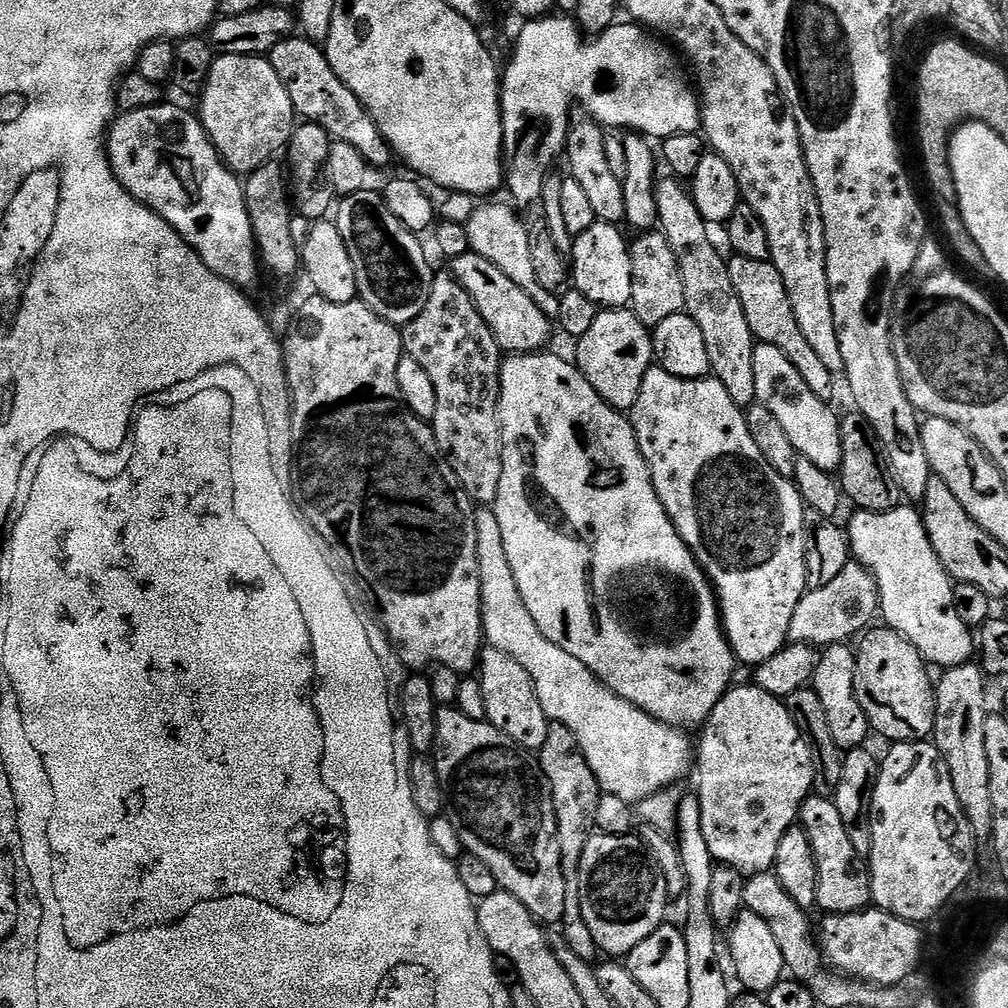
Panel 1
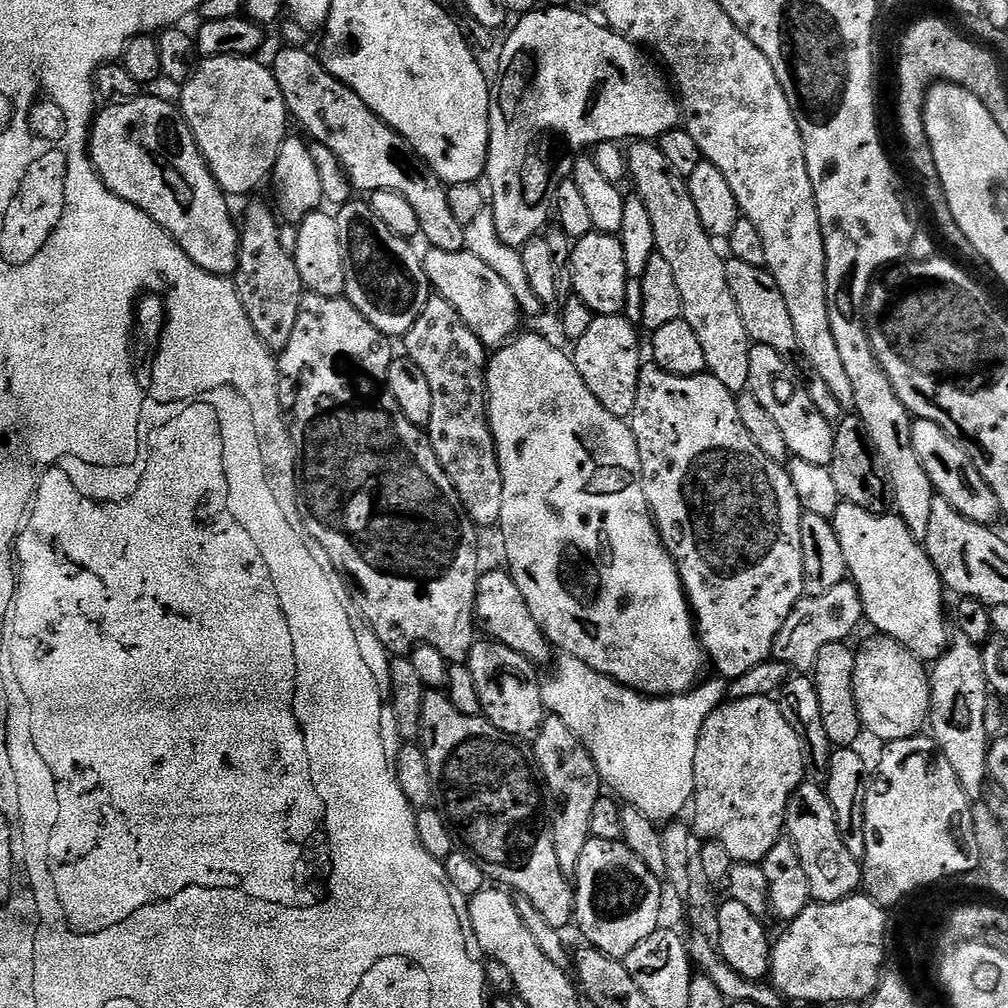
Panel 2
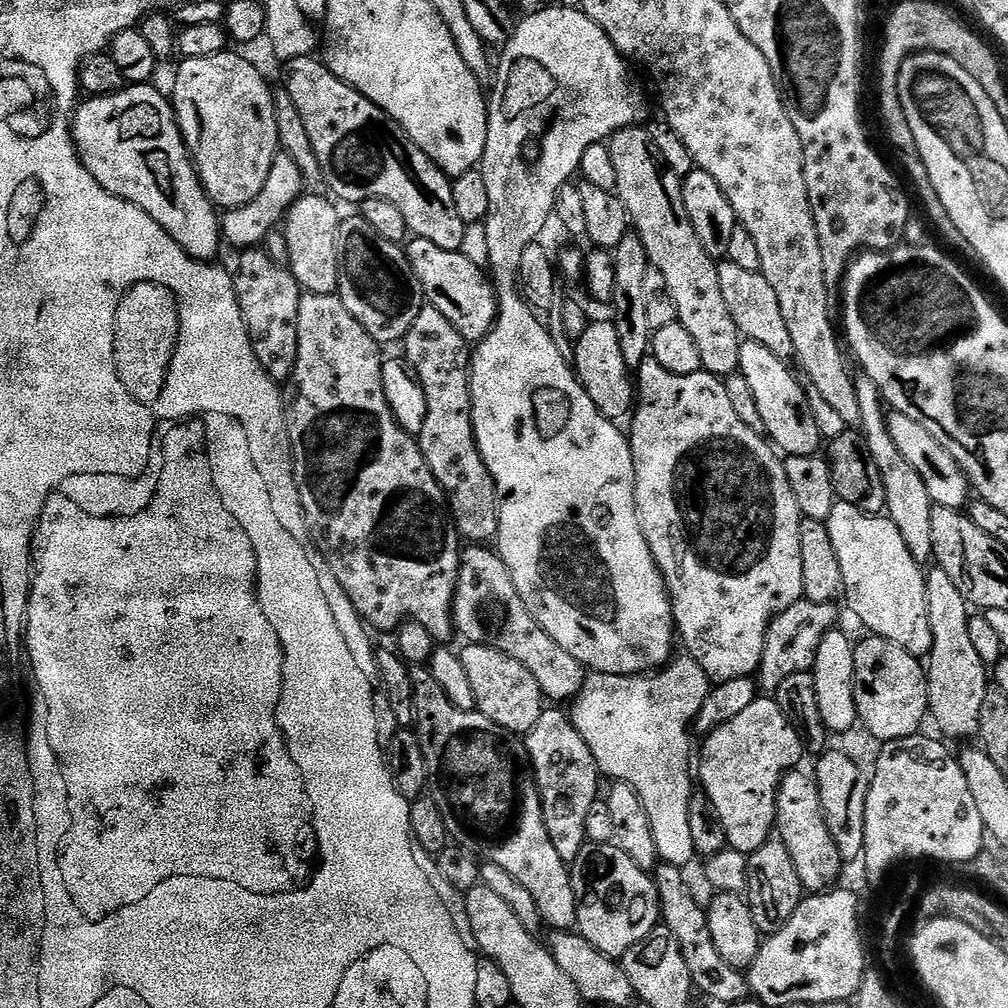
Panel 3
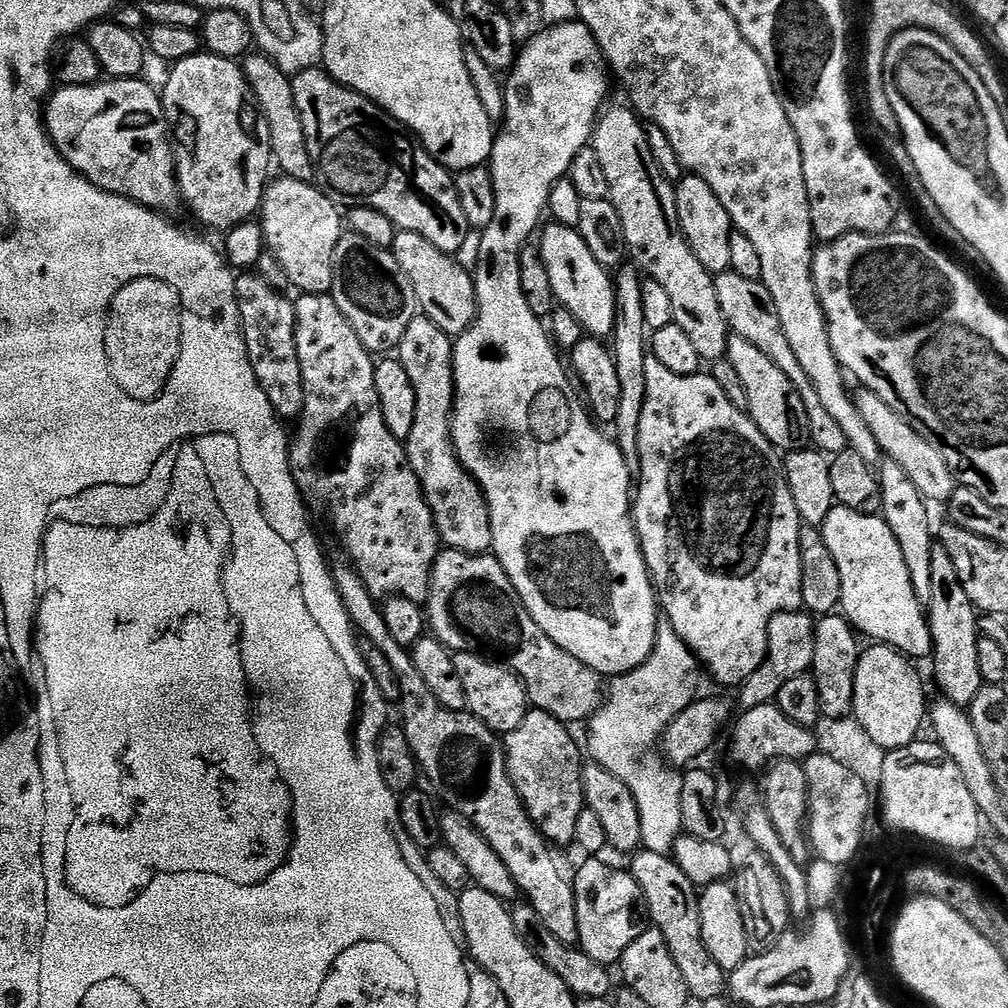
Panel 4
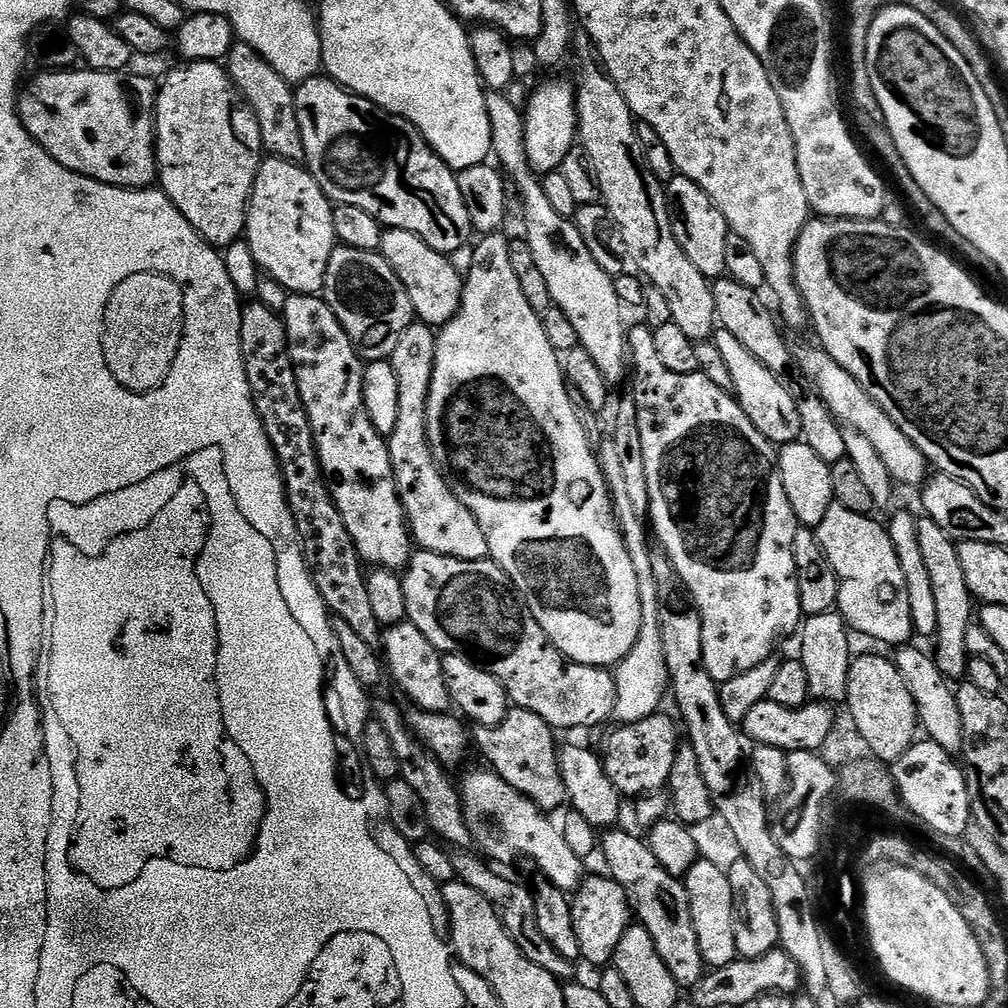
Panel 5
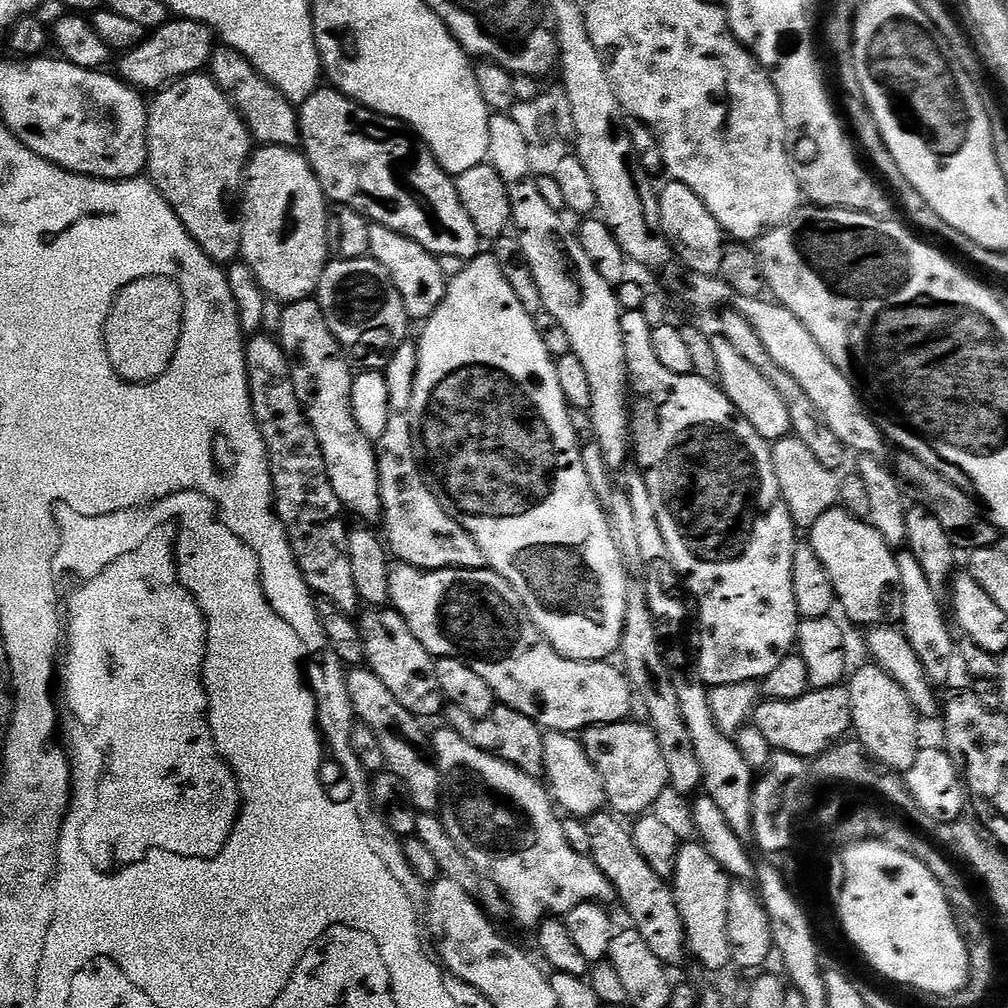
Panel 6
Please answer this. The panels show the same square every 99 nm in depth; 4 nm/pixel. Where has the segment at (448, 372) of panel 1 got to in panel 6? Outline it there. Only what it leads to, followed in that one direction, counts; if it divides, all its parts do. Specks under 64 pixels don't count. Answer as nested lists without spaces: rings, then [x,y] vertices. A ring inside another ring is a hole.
[[[406,342],[387,357],[386,367],[383,369],[390,390],[392,413],[390,422],[386,424],[386,434],[382,434],[378,441],[376,457],[380,471],[380,497],[384,507],[382,536],[391,555],[399,563],[425,568],[427,572],[439,568],[483,568],[486,561],[478,542],[474,542],[472,535],[461,526],[459,519],[451,511],[448,513],[444,509],[445,501],[437,495],[426,476],[424,481],[420,464],[416,461],[418,444],[414,439],[414,420],[412,424],[412,416],[408,411],[413,411],[414,408],[418,352],[419,347],[415,343]]]

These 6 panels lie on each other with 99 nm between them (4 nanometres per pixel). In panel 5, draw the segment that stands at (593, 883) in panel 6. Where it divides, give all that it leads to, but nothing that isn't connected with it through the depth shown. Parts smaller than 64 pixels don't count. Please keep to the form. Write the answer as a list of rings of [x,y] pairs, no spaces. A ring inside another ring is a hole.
[[[484,768],[466,773],[464,781],[458,784],[460,805],[475,847],[480,847],[479,851],[497,865],[533,860],[541,877],[563,892],[575,893],[586,879],[586,864],[578,858],[578,854],[574,854],[574,850],[570,850],[557,821],[555,824],[549,813],[540,811],[530,798],[518,794],[518,790],[514,790],[514,786],[510,786],[510,782],[502,779],[497,772]]]

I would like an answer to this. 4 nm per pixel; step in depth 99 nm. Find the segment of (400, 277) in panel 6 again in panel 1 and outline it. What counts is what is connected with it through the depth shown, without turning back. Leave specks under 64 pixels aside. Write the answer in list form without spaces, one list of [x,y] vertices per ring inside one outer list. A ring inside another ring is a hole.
[[[468,251],[461,256],[451,257],[450,271],[455,280],[460,283],[462,290],[474,300],[474,306],[482,314],[486,326],[490,326],[490,334],[498,342],[501,353],[504,354],[527,354],[530,352],[539,352],[545,347],[548,340],[548,328],[550,322],[542,310],[522,290],[522,286],[514,286],[498,266],[493,266],[491,262],[486,262],[474,251]]]

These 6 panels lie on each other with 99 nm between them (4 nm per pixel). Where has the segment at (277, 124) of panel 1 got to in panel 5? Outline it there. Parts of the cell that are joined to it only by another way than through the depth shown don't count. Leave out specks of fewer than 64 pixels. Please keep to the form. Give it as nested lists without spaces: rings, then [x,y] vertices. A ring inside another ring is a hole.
[[[194,60],[179,65],[159,85],[156,93],[154,123],[156,125],[156,166],[158,184],[178,206],[178,210],[194,226],[206,243],[223,250],[245,235],[248,222],[248,203],[254,190],[256,175],[266,159],[262,130],[258,118],[245,104],[236,84],[219,63]]]

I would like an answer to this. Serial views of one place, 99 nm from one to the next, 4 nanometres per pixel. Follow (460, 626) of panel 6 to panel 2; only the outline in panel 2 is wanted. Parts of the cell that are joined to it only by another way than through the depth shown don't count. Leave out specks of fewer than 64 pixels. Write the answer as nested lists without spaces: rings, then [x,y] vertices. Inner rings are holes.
[[[485,571],[481,575],[476,587],[476,623],[485,637],[505,644],[527,661],[539,662],[538,660],[544,660],[554,652],[553,645],[549,644],[548,637],[538,626],[534,614],[530,614],[530,606],[526,606],[522,590],[518,590],[518,586],[507,571]]]

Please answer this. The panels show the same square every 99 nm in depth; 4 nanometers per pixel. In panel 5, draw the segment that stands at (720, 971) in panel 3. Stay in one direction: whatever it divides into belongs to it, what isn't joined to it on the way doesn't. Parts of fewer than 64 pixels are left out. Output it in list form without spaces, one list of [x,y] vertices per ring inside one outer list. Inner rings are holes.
[[[620,830],[605,831],[602,836],[602,852],[604,848],[604,860],[608,863],[607,875],[616,880],[618,886],[622,886],[638,923],[650,930],[650,938],[654,938],[654,946],[658,946],[658,954],[662,954],[662,962],[666,962],[666,970],[670,970],[676,985],[682,990],[697,988],[700,980],[706,975],[706,965],[702,958],[702,950],[698,950],[698,934],[694,934],[694,918],[690,914],[690,898],[684,888],[683,879],[666,874],[666,870],[662,870],[662,862],[654,858],[654,854],[641,837],[639,840],[628,832],[616,831]]]

